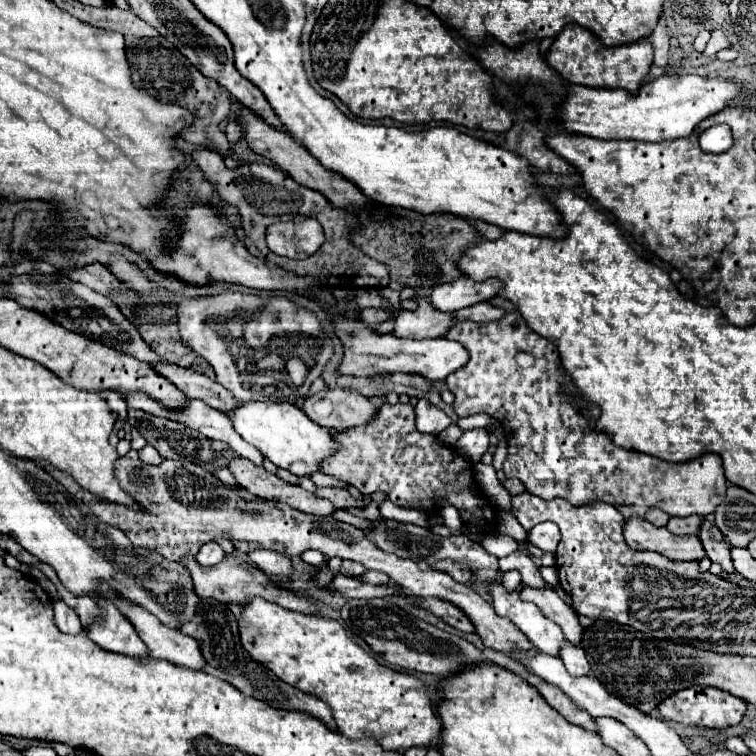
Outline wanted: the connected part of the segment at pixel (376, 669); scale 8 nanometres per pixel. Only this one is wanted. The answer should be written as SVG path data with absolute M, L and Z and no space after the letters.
M253 597L249 599L249 603L243 605L237 623L241 645L249 653L249 657L271 669L285 683L327 703L333 711L339 731L349 739L371 737L385 751L405 751L409 747L429 747L441 735L441 719L437 717L435 707L419 679L379 665L369 653L365 653L349 639L346 630L337 621L319 615L293 613L289 609L277 607L275 603L267 603L261 597Z

